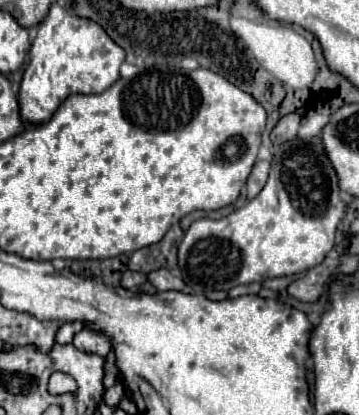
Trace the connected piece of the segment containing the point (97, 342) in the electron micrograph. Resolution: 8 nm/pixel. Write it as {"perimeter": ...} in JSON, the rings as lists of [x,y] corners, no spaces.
{"perimeter":[[[84,328],[80,334],[76,334],[72,344],[82,352],[92,352],[100,356],[106,356],[112,348],[110,338],[104,332],[94,332],[92,328]]]}

